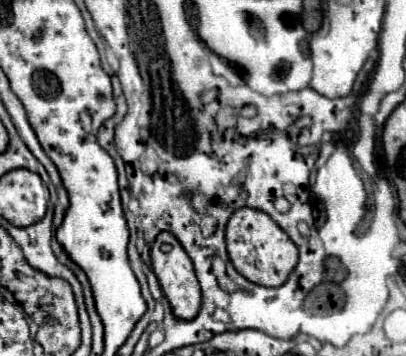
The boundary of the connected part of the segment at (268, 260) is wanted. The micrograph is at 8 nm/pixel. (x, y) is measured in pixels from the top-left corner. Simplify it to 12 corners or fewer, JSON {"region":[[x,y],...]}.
{"region":[[240,207],[226,225],[234,267],[280,287],[298,247],[264,211]]}

